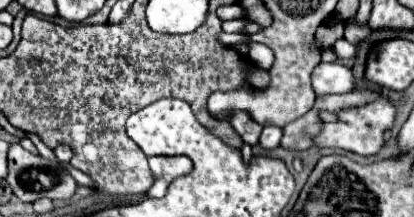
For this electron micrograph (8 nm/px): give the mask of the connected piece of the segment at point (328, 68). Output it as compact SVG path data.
M320 62L312 70L312 88L314 88L316 96L350 92L354 88L352 72L350 72L350 68L336 64L336 62L332 62L332 64Z

